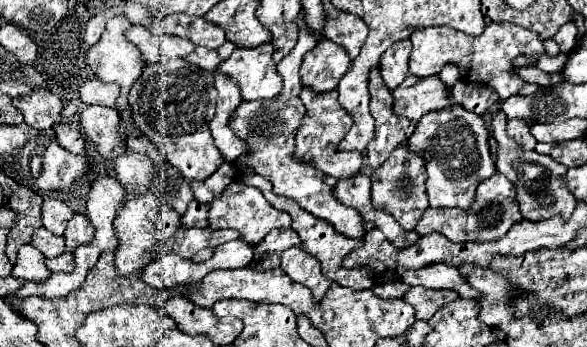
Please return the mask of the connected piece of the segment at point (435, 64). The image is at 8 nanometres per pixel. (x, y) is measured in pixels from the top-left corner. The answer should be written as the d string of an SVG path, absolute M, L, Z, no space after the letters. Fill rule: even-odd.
M491 22L485 26L483 34L479 36L469 36L447 26L421 28L411 36L411 42L413 42L413 52L409 60L409 74L419 76L419 78L435 76L447 64L455 64L463 80L495 88L501 100L507 100L509 96L517 94L517 90L523 86L523 80L519 80L513 74L513 58L519 54L541 56L545 52L543 42L539 40L537 32L519 28L517 24L509 24L509 22L507 24Z

